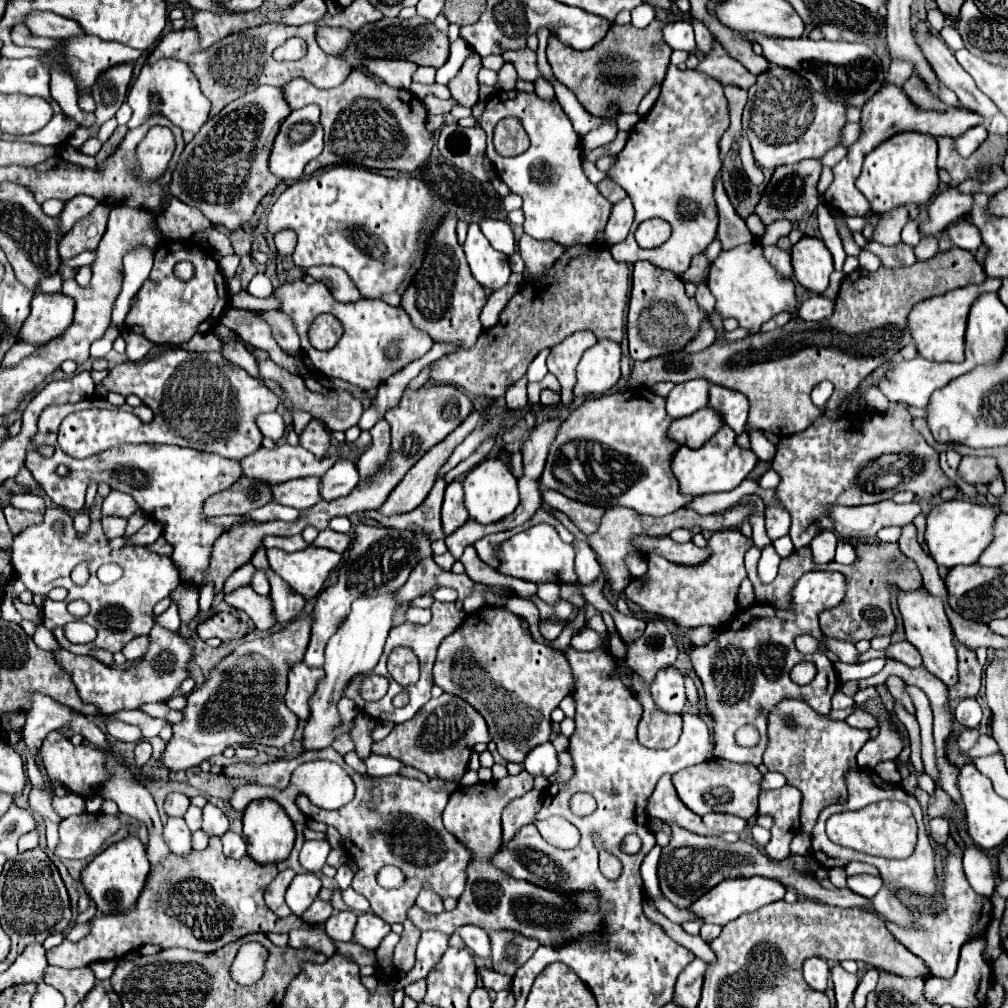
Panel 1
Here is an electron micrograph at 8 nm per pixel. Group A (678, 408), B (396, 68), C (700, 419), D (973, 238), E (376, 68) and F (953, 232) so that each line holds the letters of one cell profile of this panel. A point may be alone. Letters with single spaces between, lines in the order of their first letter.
A
B E
C
D F

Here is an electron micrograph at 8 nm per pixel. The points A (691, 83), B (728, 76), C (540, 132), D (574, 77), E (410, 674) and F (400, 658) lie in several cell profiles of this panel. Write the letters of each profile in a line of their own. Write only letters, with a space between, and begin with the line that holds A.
A
B
C
D
E F

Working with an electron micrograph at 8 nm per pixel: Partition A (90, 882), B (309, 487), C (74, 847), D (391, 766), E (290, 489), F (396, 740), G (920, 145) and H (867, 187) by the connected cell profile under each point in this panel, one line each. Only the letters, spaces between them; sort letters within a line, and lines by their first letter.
A
B E
C
D
F
G H

